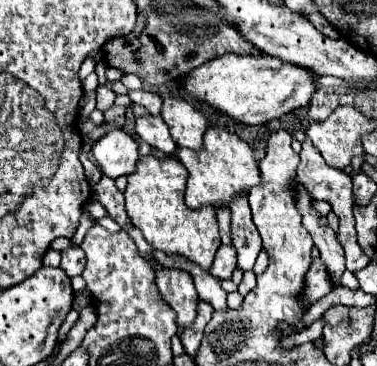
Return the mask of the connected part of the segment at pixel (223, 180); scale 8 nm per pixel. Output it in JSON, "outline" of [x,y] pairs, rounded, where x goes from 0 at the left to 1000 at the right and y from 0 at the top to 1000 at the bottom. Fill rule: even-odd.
{"outline":[[[557,344],[546,372],[536,377],[541,393],[525,415],[504,404],[472,404],[472,437],[499,459],[499,514],[493,514],[493,563],[531,568],[536,557],[610,557],[631,530],[658,525],[668,508],[690,503],[690,464],[684,443],[674,437],[668,404],[637,383],[626,366],[605,361],[584,344]]]}

